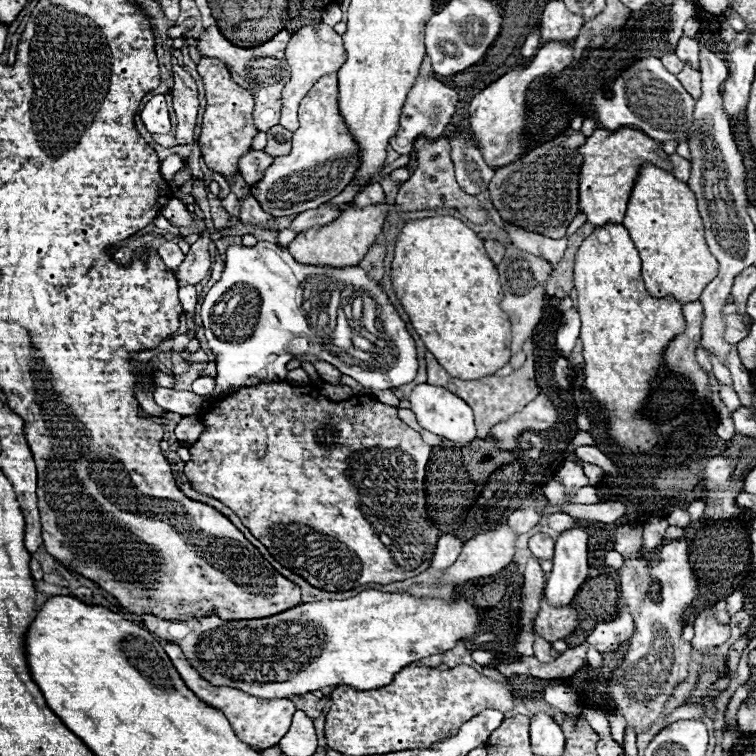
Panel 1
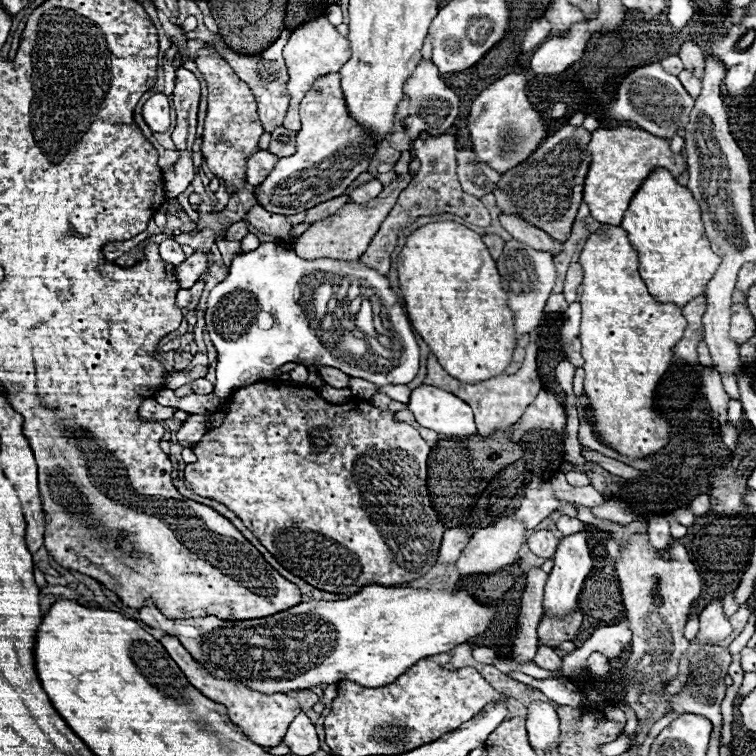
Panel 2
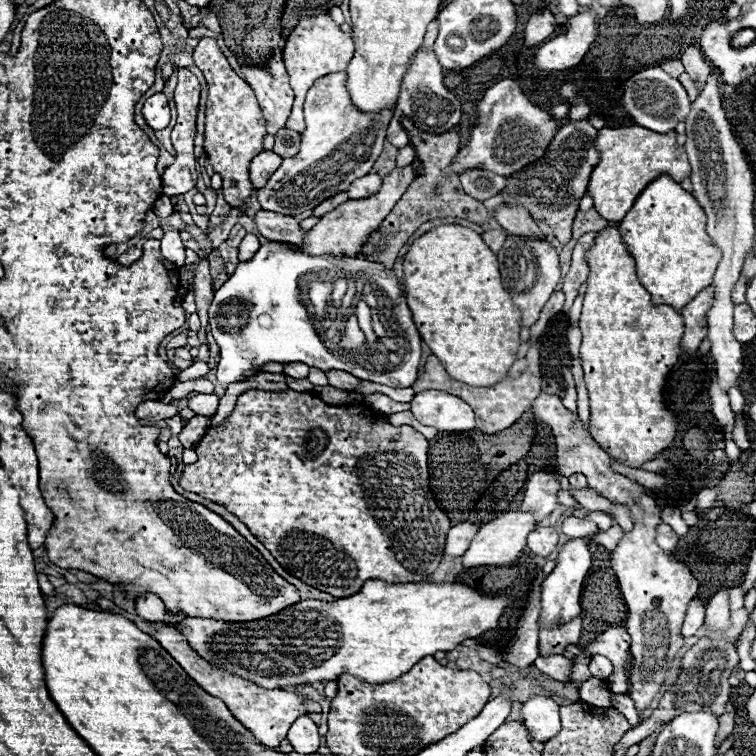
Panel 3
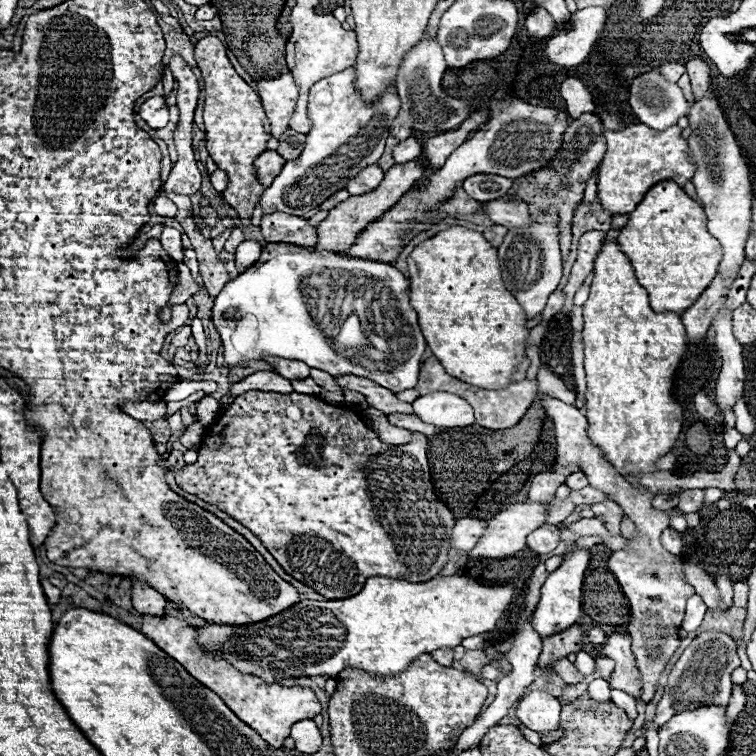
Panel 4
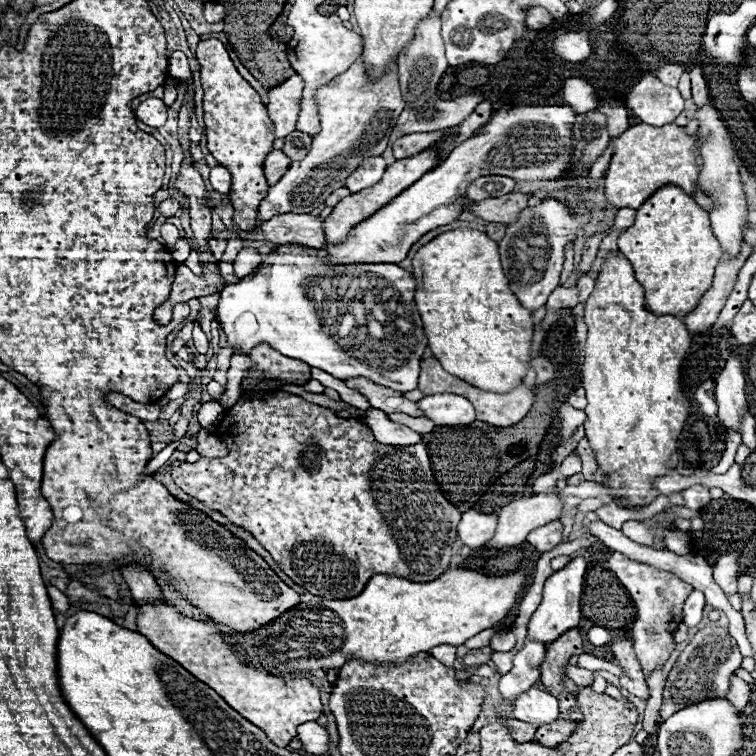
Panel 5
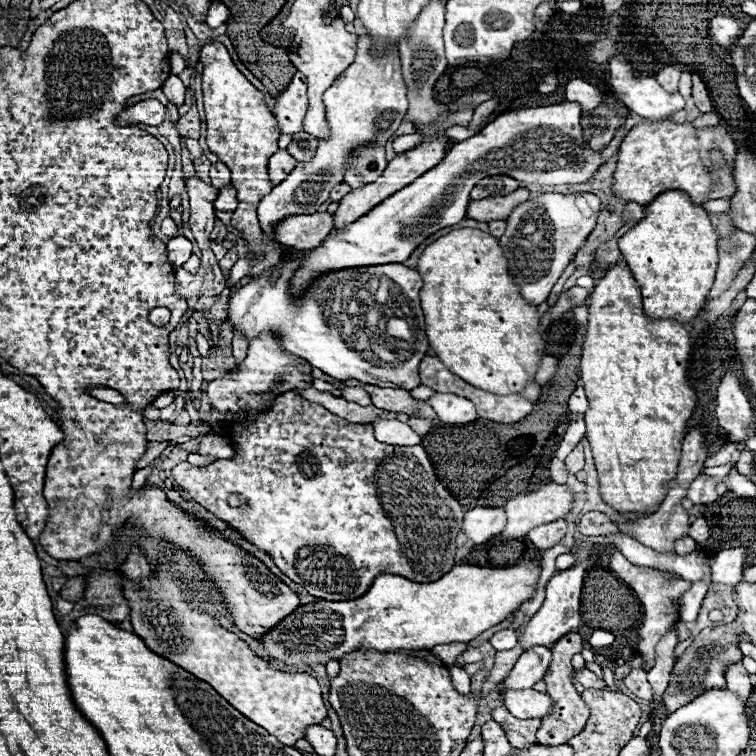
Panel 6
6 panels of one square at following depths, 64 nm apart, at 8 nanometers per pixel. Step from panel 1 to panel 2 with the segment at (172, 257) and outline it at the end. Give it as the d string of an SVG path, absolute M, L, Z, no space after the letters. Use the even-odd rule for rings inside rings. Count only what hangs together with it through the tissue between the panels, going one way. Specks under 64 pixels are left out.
M166 238L166 240L160 242L160 256L168 264L182 264L186 260L186 256L182 252L182 246L172 238Z

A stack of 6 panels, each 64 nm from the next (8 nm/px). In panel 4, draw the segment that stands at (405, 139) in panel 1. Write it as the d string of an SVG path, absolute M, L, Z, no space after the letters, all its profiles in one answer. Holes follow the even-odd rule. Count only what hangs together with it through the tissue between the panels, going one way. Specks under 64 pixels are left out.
M426 30L422 34L422 40L406 54L406 60L402 60L402 68L398 70L398 96L402 100L400 114L392 122L392 134L398 138L398 142L406 140L414 132L430 132L440 134L458 128L458 120L466 120L472 112L472 104L469 100L456 100L444 94L440 88L442 74L446 72L446 60L442 56L442 46L438 44L436 36L430 36Z

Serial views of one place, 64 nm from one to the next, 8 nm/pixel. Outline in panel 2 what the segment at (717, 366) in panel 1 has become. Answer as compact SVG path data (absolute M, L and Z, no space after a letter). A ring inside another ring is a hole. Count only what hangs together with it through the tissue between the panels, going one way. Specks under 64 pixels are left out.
M722 374L721 378L722 378L724 389L726 393L730 396L730 398L733 400L740 400L736 376Z

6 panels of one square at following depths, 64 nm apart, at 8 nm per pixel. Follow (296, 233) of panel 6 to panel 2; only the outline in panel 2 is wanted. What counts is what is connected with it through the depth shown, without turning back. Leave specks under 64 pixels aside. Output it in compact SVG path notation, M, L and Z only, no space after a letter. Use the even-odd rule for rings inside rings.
M254 206L248 214L246 214L246 220L260 232L268 234L268 236L274 236L278 240L294 240L290 236L292 232L292 224L288 222L286 216L280 216L280 214L272 214L268 210L264 210L262 206Z

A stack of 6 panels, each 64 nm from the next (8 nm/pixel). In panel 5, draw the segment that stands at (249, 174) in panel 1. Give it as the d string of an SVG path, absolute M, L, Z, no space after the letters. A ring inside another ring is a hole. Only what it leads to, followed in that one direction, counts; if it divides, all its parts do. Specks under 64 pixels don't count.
M282 150L270 152L264 160L264 172L266 172L268 184L276 184L282 178L282 172L286 172L286 168L290 164L292 164L292 160Z

